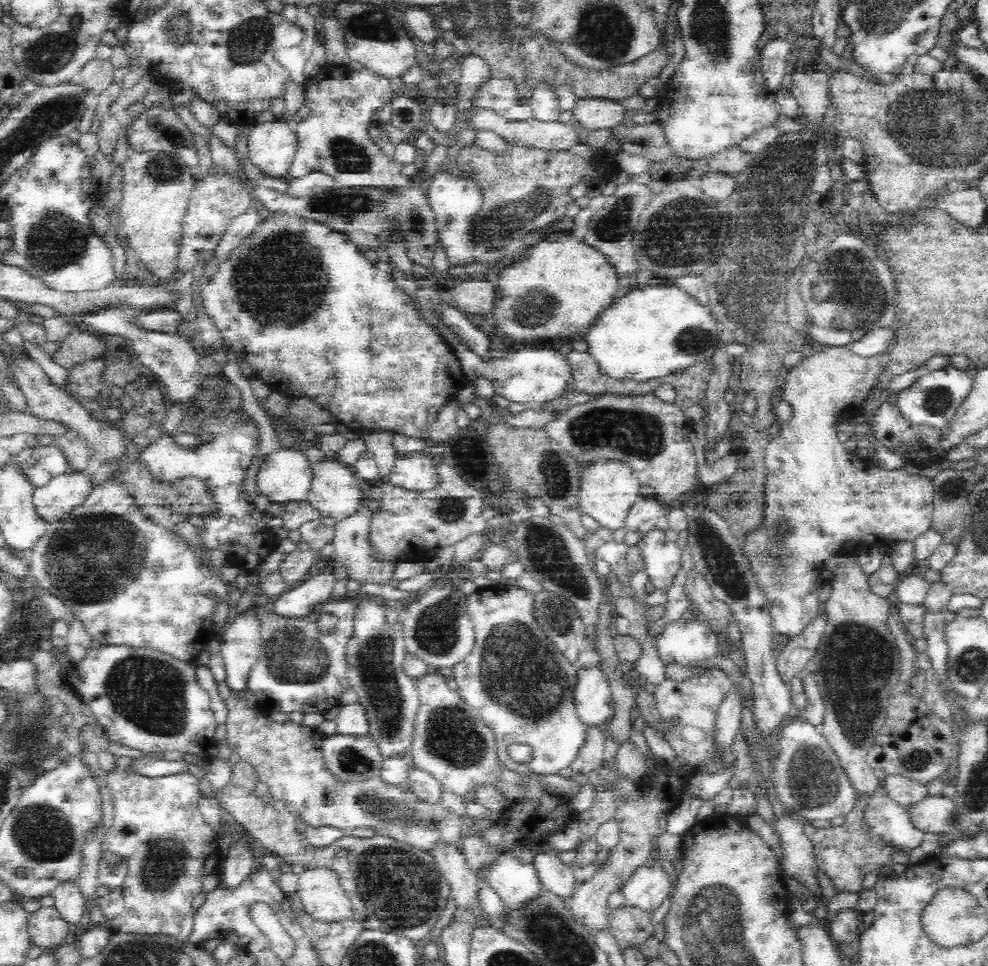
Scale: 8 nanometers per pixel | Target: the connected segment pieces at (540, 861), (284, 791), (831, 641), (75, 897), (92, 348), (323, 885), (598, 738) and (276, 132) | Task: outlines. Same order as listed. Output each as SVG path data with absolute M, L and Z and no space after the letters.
M550 853L537 854L532 864L544 891L564 900L572 899L578 883L570 866L564 864L559 857Z
M230 696L225 705L227 733L224 741L241 760L253 766L258 782L268 786L269 796L284 802L288 811L298 813L308 827L332 826L345 833L354 828L369 827L378 835L411 844L427 853L440 839L458 846L460 835L467 826L444 803L422 804L410 790L384 784L379 777L357 783L338 782L324 767L324 736L316 728L289 720L283 723L271 721L262 709L248 705L245 699Z
M847 553L845 556L838 556L838 560L836 561L836 570L834 571L833 577L831 579L831 585L832 594L828 597L828 600L822 606L828 617L824 636L822 636L822 640L818 645L814 658L808 660L808 664L806 664L805 669L809 670L810 672L813 671L813 676L815 677L817 685L820 687L821 695L823 698L824 716L823 721L821 722L820 731L824 737L827 738L828 744L830 744L832 749L835 750L834 753L838 755L838 759L840 759L840 765L844 767L844 770L846 770L846 773L848 773L848 777L852 779L852 785L854 785L854 789L856 789L856 798L859 799L862 795L864 795L864 797L868 797L869 800L871 794L874 792L874 789L881 784L882 778L879 776L877 771L868 765L867 754L870 752L870 750L872 750L872 746L876 741L876 736L880 734L880 730L882 730L882 728L886 726L886 722L888 722L888 706L891 702L890 690L892 690L894 686L900 683L900 674L903 670L902 657L900 657L900 647L898 647L898 643L896 643L896 636L894 636L894 633L888 629L888 621L886 621L888 620L888 616L892 614L890 602L888 599L876 596L876 593L872 593L872 591L870 591L867 577L861 571L856 556L849 556L849 553Z
M64 882L51 893L51 896L54 897L53 908L58 912L60 918L68 925L78 926L84 912L86 913L87 900L77 884Z
M71 330L64 342L54 352L52 360L69 371L73 366L85 360L105 357L108 353L106 343L92 333Z
M324 867L306 869L299 874L296 893L304 905L304 911L308 913L313 920L319 922L342 922L344 919L352 918L351 900L340 885L335 871Z
M589 727L584 746L580 748L578 756L571 764L570 772L578 776L588 776L594 768L604 761L605 738L604 729Z
M286 120L254 122L249 129L246 158L267 175L287 178L297 145L295 131Z

